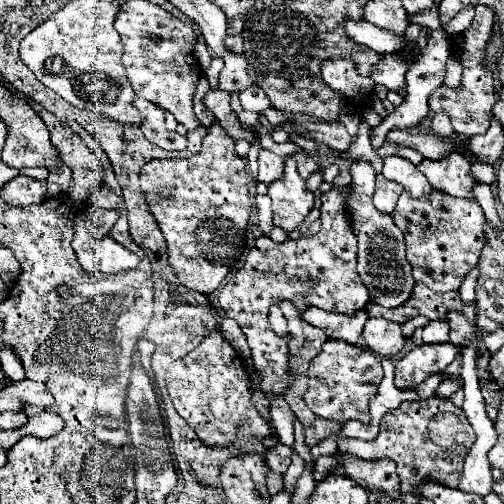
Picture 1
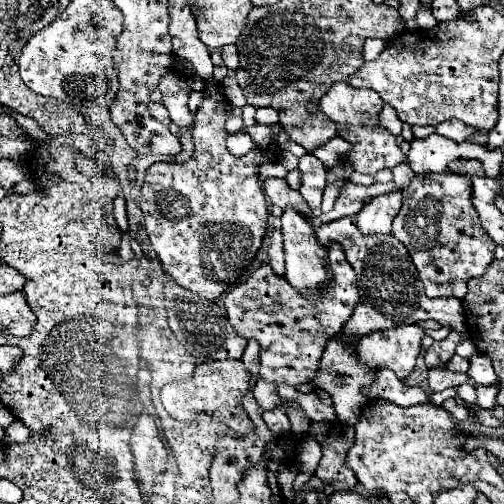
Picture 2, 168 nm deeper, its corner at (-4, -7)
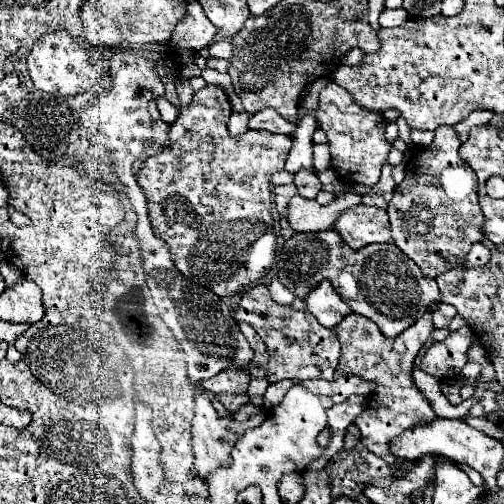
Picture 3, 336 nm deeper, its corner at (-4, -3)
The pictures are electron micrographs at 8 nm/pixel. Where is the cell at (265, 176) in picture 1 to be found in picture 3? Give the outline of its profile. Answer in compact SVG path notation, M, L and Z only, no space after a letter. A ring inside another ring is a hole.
M343 193L337 195L329 205L321 207L315 199L307 201L301 195L295 195L289 201L289 225L293 227L293 231L327 231L331 229L333 221L347 209L347 207L355 207L363 201L363 195L357 193Z

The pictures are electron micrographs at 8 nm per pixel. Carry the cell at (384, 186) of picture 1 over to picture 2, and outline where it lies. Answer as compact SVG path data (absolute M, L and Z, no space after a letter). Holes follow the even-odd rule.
M395 189L391 193L373 197L371 203L367 203L357 213L357 225L361 233L389 233L391 223L401 207L401 191Z

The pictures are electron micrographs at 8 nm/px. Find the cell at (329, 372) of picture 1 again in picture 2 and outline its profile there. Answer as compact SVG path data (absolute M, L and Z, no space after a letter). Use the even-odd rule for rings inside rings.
M315 389L311 393L299 393L293 397L301 409L307 413L307 417L311 421L329 421L333 423L337 419L335 415L335 409L333 409L333 401L331 401L331 395L327 395L327 391L321 391L321 389Z

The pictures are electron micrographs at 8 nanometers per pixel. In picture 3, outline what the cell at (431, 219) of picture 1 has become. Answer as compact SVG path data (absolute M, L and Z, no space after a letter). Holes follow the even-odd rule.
M439 127L429 147L415 147L405 169L405 179L401 185L395 187L393 199L389 201L387 209L395 245L419 265L425 277L433 279L443 271L459 267L465 261L465 255L469 253L473 243L479 243L485 237L483 213L477 199L477 179L471 167L467 167L467 163L463 163L463 159L459 157L459 147L461 139L453 127Z

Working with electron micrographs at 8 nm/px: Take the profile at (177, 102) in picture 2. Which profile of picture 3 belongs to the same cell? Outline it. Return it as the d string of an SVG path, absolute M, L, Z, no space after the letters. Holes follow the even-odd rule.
M159 97L159 99L157 99L157 109L159 109L161 121L165 121L165 123L173 123L173 121L177 119L179 109L177 109L177 107L173 107L165 97Z

